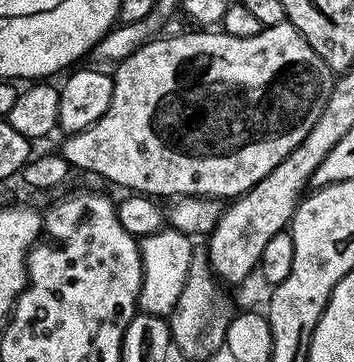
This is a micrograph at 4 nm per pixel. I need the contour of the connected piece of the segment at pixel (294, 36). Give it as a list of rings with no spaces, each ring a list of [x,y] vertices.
[[[289,22],[275,24],[269,28],[261,27],[260,32],[254,37],[234,37],[223,30],[192,30],[196,32],[184,32],[181,36],[168,36],[165,40],[153,38],[147,44],[142,45],[130,58],[121,60],[115,65],[111,73],[114,82],[114,94],[110,98],[110,106],[94,126],[90,126],[81,132],[73,132],[65,135],[64,145],[58,148],[60,155],[66,158],[66,162],[72,165],[73,169],[84,172],[93,172],[96,176],[101,176],[104,180],[109,180],[112,184],[117,184],[120,188],[128,188],[129,193],[143,194],[153,198],[168,196],[167,198],[179,198],[181,196],[206,196],[209,198],[235,198],[242,193],[248,192],[274,166],[314,130],[314,122],[318,122],[318,114],[326,110],[326,102],[332,93],[334,83],[334,73],[330,66],[324,64],[322,58],[311,49],[310,43],[306,38]]]

